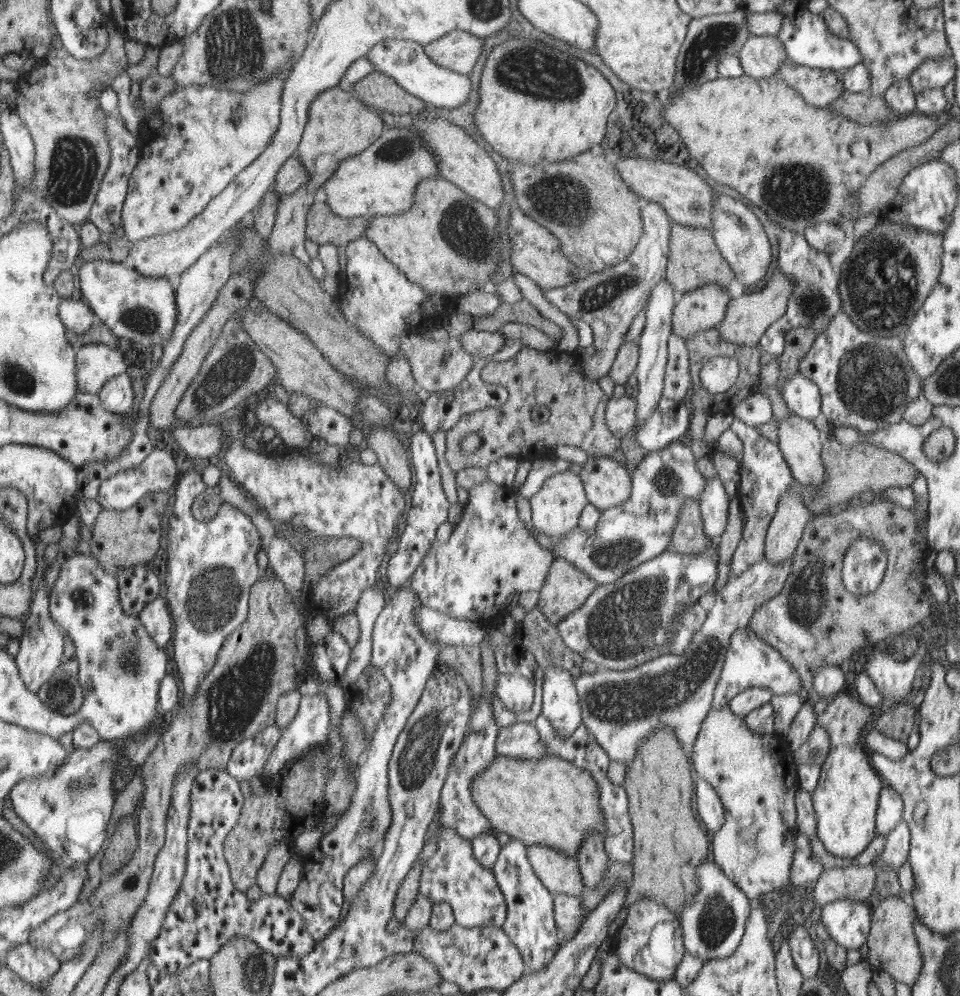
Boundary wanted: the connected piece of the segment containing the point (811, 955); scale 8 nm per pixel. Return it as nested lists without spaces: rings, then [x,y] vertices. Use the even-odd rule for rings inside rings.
[[[798,924],[794,927],[789,935],[789,945],[792,958],[804,980],[817,978],[817,975],[821,974],[818,970],[820,968],[818,949],[806,931],[806,926]]]

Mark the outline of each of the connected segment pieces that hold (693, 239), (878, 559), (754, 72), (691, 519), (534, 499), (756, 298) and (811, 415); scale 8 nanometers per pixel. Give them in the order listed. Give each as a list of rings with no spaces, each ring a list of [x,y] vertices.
[[[672,222],[670,228],[670,246],[667,268],[664,275],[666,281],[675,289],[676,295],[681,297],[695,288],[716,284],[728,291],[728,285],[736,278],[734,270],[723,257],[719,246],[716,245],[714,234],[709,229],[690,228],[686,225]]]
[[[856,536],[843,556],[842,580],[853,595],[874,592],[884,576],[887,554],[883,544],[869,536]]]
[[[752,35],[741,46],[738,57],[744,74],[757,79],[776,75],[779,66],[789,60],[776,35]]]
[[[688,499],[683,504],[679,522],[675,524],[670,550],[682,554],[699,553],[704,549],[711,549],[715,539],[709,538],[704,532],[699,502]]]
[[[568,470],[548,477],[540,490],[529,498],[534,531],[556,538],[570,534],[570,530],[576,528],[578,524],[580,512],[590,502],[584,496],[584,487],[583,479],[576,470]]]
[[[777,268],[768,285],[764,286],[760,292],[743,295],[737,300],[731,299],[726,308],[726,315],[717,327],[720,338],[723,337],[728,342],[738,344],[741,348],[759,346],[759,340],[763,338],[763,334],[768,330],[768,327],[773,322],[783,319],[788,297],[792,295],[794,287],[795,284],[792,284],[792,280],[788,280]]]
[[[801,373],[786,380],[781,395],[790,411],[810,422],[821,412],[820,389]]]

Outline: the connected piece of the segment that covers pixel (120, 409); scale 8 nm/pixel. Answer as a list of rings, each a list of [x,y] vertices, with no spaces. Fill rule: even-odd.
[[[128,374],[116,376],[99,391],[99,399],[104,409],[112,413],[128,413],[134,406],[134,392]]]

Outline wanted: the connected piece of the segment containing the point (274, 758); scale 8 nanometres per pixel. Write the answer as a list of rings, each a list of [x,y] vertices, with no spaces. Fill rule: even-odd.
[[[321,692],[319,696],[302,696],[302,702],[299,704],[299,714],[296,716],[291,726],[281,732],[282,736],[280,736],[278,744],[276,744],[276,747],[272,750],[272,754],[270,754],[266,766],[263,768],[263,775],[274,776],[276,773],[280,773],[282,768],[293,761],[292,757],[294,757],[294,753],[300,753],[310,748],[316,750],[324,746],[327,744],[330,731],[330,707],[328,706],[328,697],[325,692]]]

